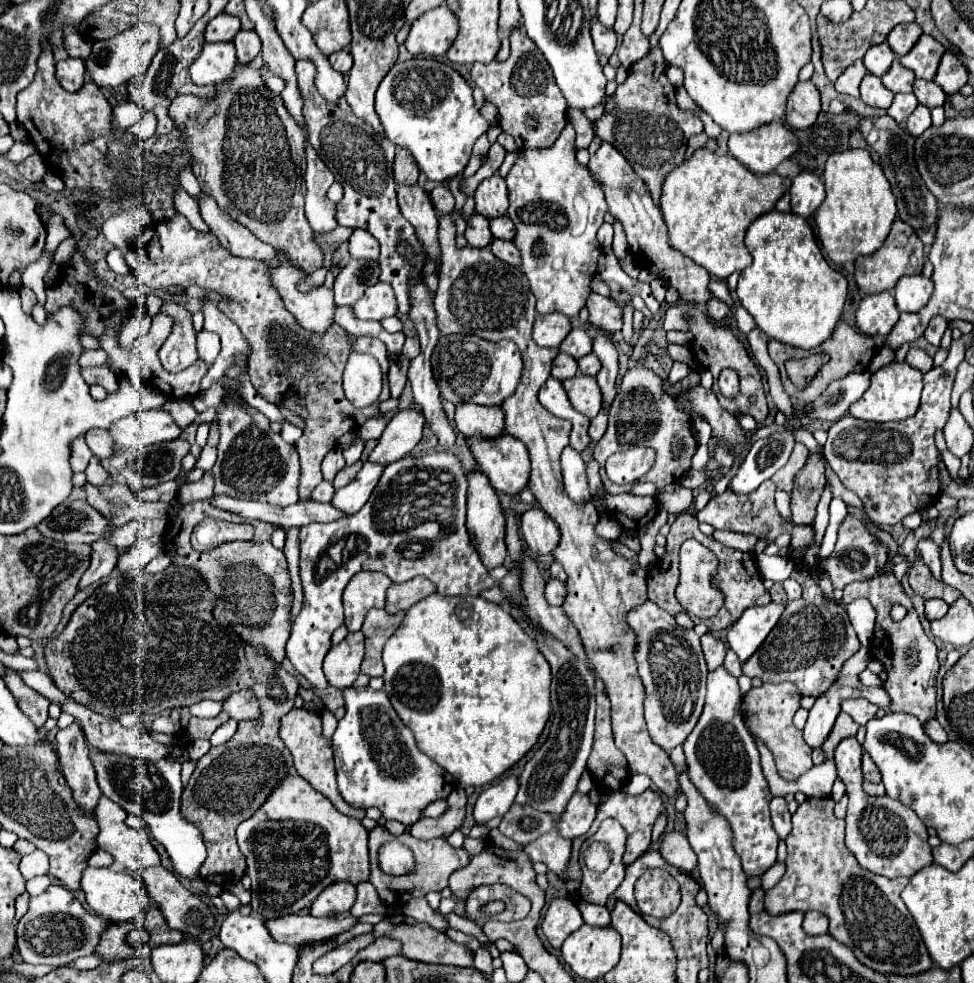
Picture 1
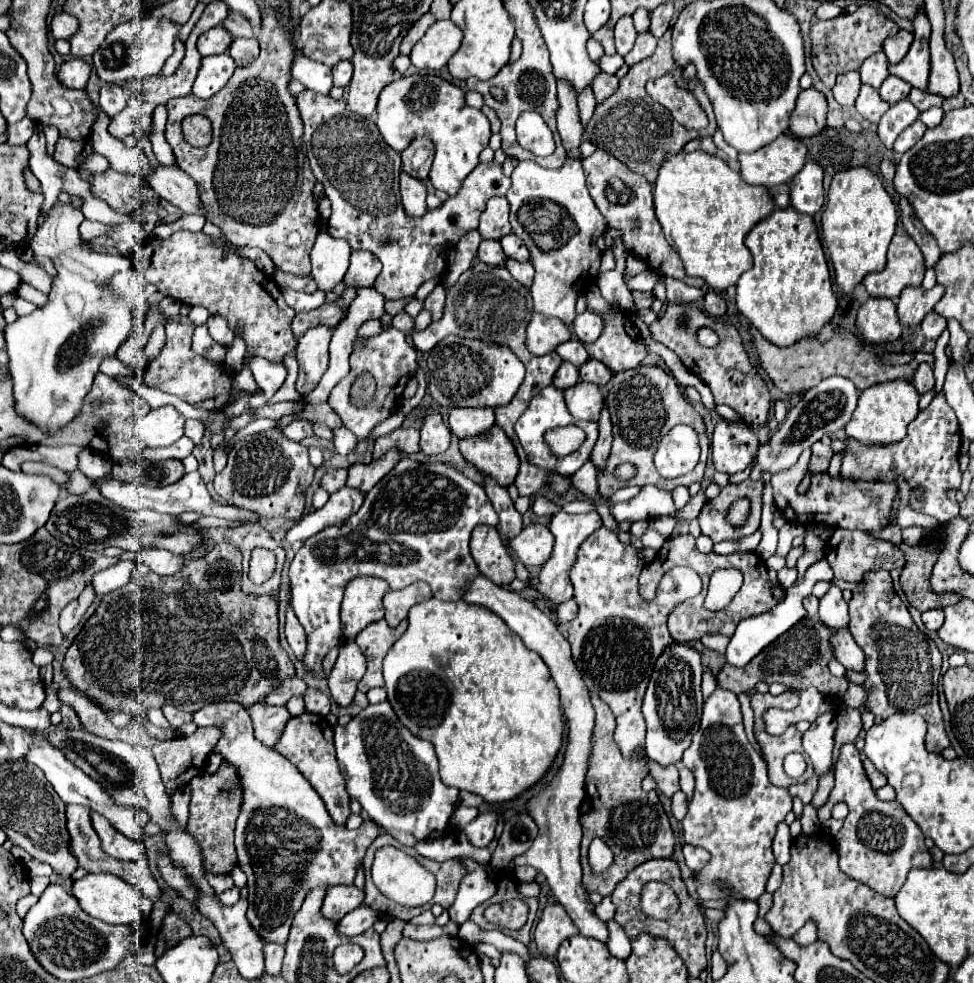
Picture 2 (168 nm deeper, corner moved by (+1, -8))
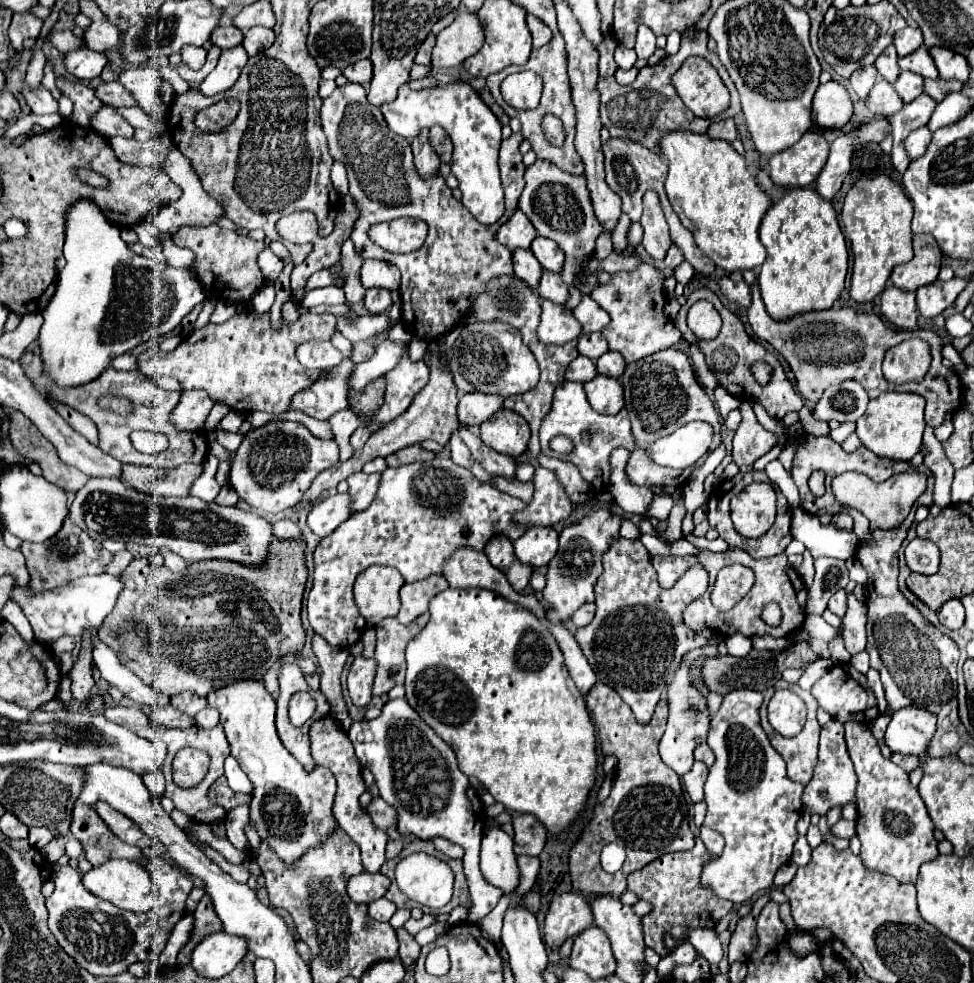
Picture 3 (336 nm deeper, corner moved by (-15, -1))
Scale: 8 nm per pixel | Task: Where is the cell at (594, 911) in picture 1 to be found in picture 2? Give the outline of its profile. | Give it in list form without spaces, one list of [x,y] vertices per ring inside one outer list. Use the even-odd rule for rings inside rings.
[[[608,921],[606,925],[608,925],[608,929],[610,929],[608,951],[610,951],[614,957],[626,961],[628,955],[630,955],[630,951],[632,951],[632,947],[630,947],[630,939],[626,937],[624,929],[620,929],[620,925],[616,925],[616,921]]]

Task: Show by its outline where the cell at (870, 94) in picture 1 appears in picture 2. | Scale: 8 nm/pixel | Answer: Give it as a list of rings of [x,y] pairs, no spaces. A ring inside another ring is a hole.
[[[862,85],[858,101],[856,101],[856,111],[870,123],[878,123],[880,117],[888,111],[888,103],[882,101],[882,97],[878,95],[878,91],[874,87]]]

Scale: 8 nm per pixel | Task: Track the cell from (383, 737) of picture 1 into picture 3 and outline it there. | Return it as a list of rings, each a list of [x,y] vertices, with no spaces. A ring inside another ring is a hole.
[[[404,698],[388,700],[382,714],[374,720],[352,722],[348,736],[360,764],[374,774],[380,796],[398,810],[398,832],[412,832],[422,840],[442,836],[466,850],[464,874],[470,886],[468,922],[480,924],[480,920],[498,904],[500,890],[488,886],[480,874],[480,840],[486,812],[480,796],[476,796],[476,790],[460,772],[452,748],[408,706]]]

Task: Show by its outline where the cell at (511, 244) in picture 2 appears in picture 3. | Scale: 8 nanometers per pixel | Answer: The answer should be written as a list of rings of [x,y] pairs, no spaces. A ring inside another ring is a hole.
[[[538,236],[538,238],[534,238],[530,250],[534,252],[534,256],[538,258],[538,262],[542,264],[544,270],[552,270],[552,272],[560,272],[562,270],[564,252],[556,246],[556,242]]]

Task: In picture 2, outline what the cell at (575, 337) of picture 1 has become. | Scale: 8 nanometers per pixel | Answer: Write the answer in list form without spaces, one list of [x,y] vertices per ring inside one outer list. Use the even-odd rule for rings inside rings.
[[[570,339],[570,341],[566,341],[566,343],[562,343],[558,349],[556,349],[556,353],[564,359],[564,361],[570,361],[572,365],[576,365],[576,367],[580,367],[580,365],[584,365],[588,359],[590,359],[590,355],[588,355],[588,351],[584,349],[584,343],[580,343],[578,339]]]

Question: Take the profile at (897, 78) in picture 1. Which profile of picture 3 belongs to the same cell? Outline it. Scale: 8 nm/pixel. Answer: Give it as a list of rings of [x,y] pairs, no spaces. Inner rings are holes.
[[[900,72],[894,88],[896,88],[896,92],[900,94],[900,98],[908,104],[908,102],[912,102],[914,98],[918,98],[918,96],[924,92],[924,90],[922,90],[922,80],[924,80],[924,78],[920,78],[920,74]]]

